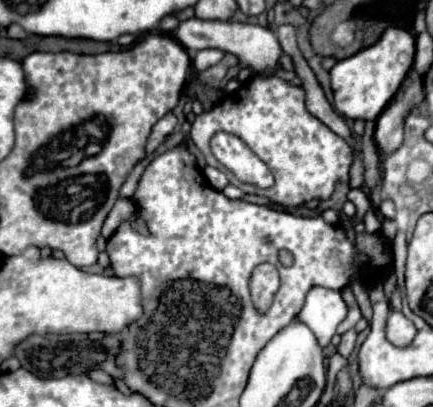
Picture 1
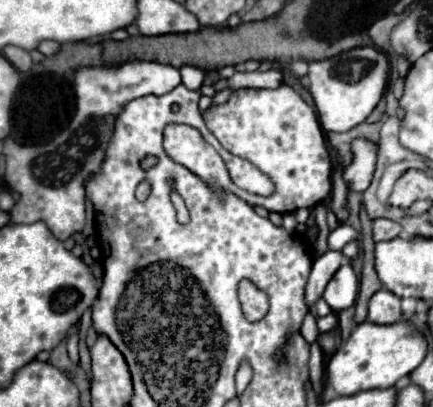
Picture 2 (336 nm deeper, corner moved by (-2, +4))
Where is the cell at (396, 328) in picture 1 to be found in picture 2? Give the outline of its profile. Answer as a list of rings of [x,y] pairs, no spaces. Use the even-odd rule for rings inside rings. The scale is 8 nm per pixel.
[[[386,288],[378,290],[368,304],[368,320],[374,324],[394,324],[402,318],[400,298]]]

